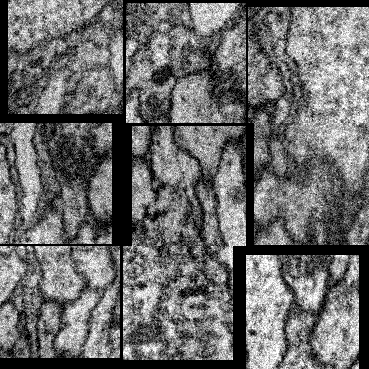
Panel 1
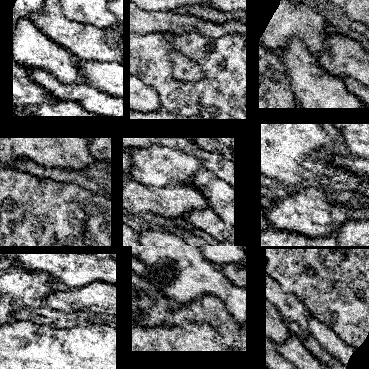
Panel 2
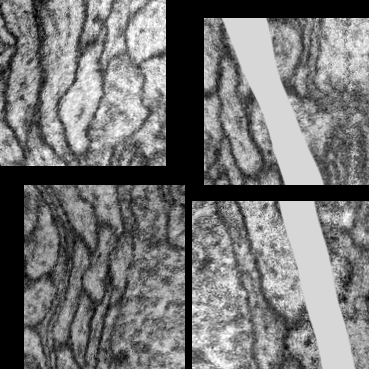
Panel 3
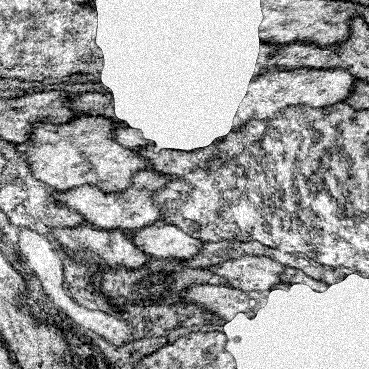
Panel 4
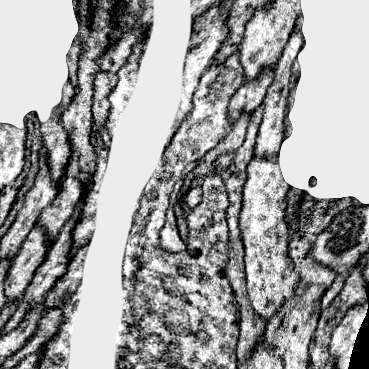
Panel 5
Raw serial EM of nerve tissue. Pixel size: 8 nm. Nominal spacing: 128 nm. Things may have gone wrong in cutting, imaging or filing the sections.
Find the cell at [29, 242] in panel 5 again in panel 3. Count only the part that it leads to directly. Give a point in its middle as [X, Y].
[80, 327]

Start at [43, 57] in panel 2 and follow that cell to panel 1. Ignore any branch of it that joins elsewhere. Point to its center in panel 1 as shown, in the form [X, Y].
[137, 134]

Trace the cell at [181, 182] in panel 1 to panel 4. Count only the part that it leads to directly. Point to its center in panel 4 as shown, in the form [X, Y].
[134, 208]

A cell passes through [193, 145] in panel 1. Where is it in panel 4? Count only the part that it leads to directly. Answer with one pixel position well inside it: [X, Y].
[74, 153]

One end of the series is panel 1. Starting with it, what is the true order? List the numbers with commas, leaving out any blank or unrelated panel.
1, 4, 2, 3, 5

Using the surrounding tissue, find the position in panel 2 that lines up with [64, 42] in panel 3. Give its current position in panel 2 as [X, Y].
[43, 87]

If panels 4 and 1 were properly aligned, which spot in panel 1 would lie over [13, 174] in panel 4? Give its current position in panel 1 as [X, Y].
[188, 29]

